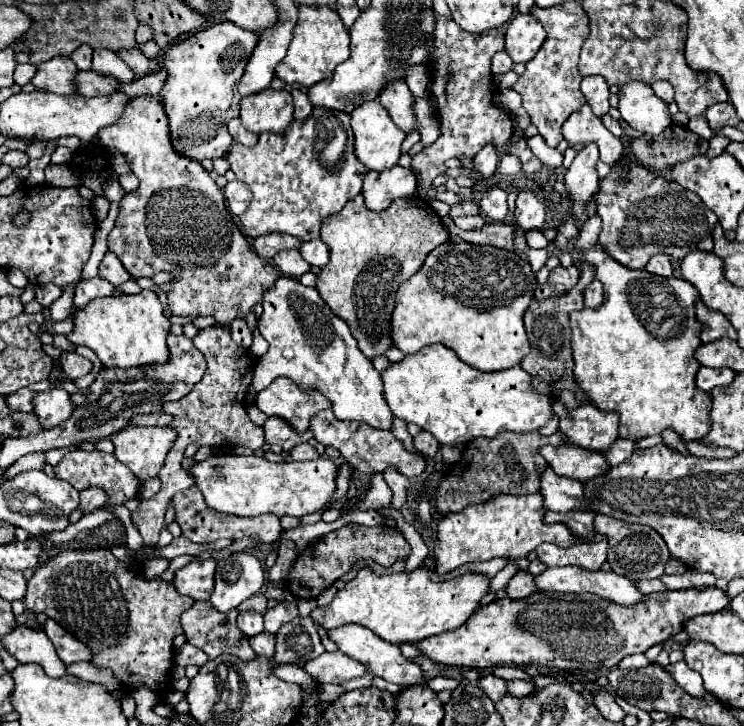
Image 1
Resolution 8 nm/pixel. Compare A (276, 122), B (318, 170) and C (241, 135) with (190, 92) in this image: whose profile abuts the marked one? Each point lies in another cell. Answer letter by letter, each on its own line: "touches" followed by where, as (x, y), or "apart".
A: touches (239, 107)
B: touches (228, 148)
C: touches (228, 130)

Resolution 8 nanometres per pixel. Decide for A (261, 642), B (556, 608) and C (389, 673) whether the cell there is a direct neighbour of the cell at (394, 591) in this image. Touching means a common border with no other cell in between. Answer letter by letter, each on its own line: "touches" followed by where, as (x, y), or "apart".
A: apart
B: touches (451, 629)
C: touches (367, 628)

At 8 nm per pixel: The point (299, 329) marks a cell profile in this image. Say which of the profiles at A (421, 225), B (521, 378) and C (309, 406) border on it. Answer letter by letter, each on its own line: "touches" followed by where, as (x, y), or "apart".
A: touches (345, 322)
B: touches (383, 396)
C: touches (301, 387)

